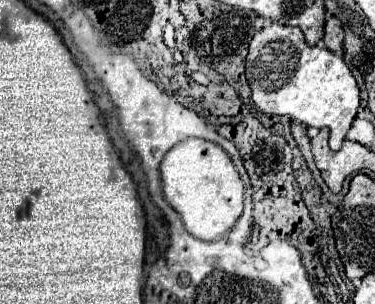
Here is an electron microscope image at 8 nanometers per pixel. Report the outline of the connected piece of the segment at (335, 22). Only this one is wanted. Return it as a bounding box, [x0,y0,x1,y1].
[323,17,343,55]

